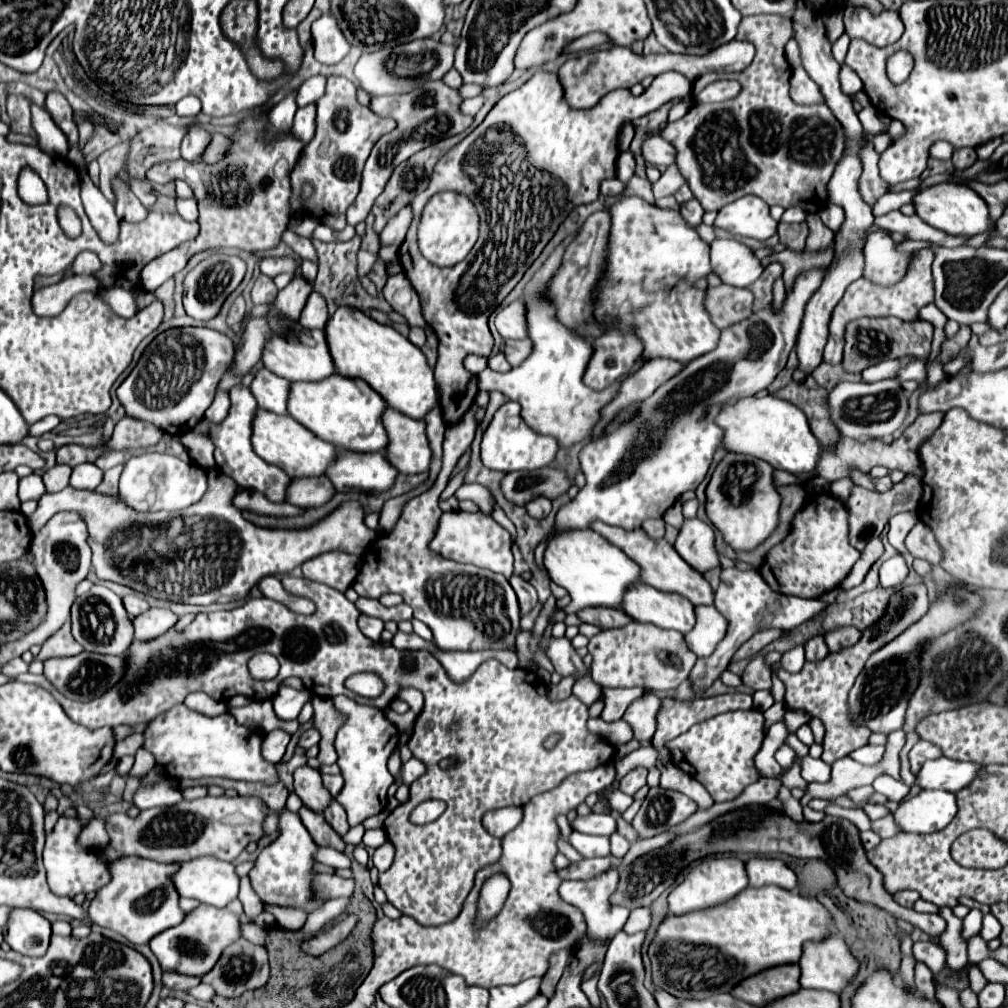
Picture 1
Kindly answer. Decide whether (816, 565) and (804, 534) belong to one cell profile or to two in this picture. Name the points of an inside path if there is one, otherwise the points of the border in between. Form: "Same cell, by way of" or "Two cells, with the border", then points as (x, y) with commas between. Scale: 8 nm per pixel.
Same cell, by way of (798, 549)

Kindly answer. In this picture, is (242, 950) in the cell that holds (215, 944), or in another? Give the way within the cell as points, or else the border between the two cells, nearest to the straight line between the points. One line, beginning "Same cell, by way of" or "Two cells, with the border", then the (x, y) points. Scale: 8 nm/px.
Two cells, with the border (201, 978), (203, 975), (206, 975), (206, 972), (211, 971), (215, 967), (227, 947), (230, 947), (242, 938)

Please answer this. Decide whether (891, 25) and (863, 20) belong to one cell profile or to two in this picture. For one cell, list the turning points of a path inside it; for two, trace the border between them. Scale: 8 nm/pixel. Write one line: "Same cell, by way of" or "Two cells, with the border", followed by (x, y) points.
Same cell, by way of (890, 23)

